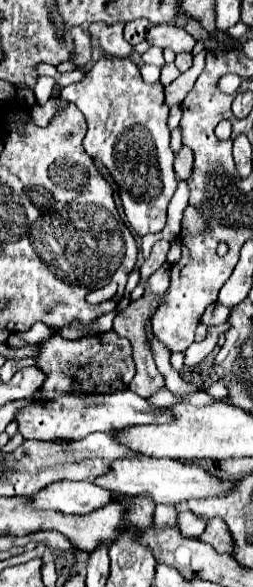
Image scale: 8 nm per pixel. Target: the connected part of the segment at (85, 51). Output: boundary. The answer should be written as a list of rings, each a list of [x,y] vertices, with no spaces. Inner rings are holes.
[[[73,27],[71,35],[75,39],[75,57],[73,57],[73,63],[83,67],[83,65],[87,65],[91,61],[91,55],[93,55],[91,35],[83,27]]]

